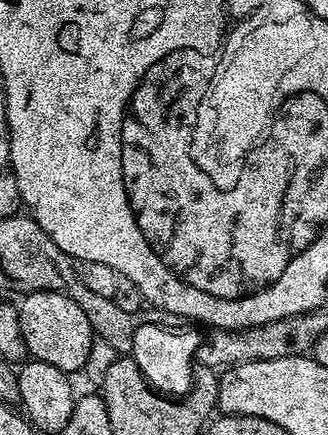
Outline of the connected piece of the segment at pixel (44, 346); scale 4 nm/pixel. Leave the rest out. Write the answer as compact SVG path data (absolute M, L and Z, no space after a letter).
M39 290L23 295L19 299L18 309L22 336L26 340L29 355L35 361L54 364L54 368L64 371L67 375L84 369L87 357L90 356L94 335L90 320L86 320L82 308L78 308L78 304L74 304L69 295Z

